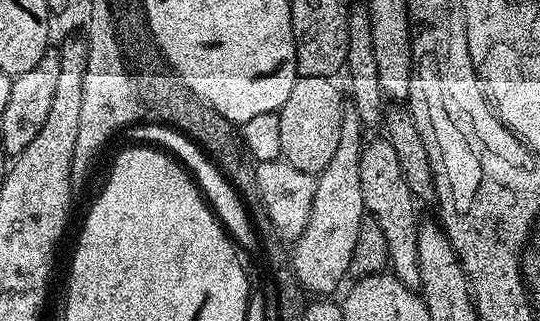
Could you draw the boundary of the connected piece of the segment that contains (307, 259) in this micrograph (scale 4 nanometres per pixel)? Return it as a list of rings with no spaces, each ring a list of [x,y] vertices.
[[[355,105],[345,106],[342,113],[342,137],[330,165],[315,176],[314,205],[310,205],[310,221],[294,240],[291,248],[292,268],[305,292],[328,297],[348,275],[350,257],[358,241],[358,229],[364,224],[366,212],[362,201],[362,177],[358,177],[360,154],[366,142],[366,128],[358,117]]]

